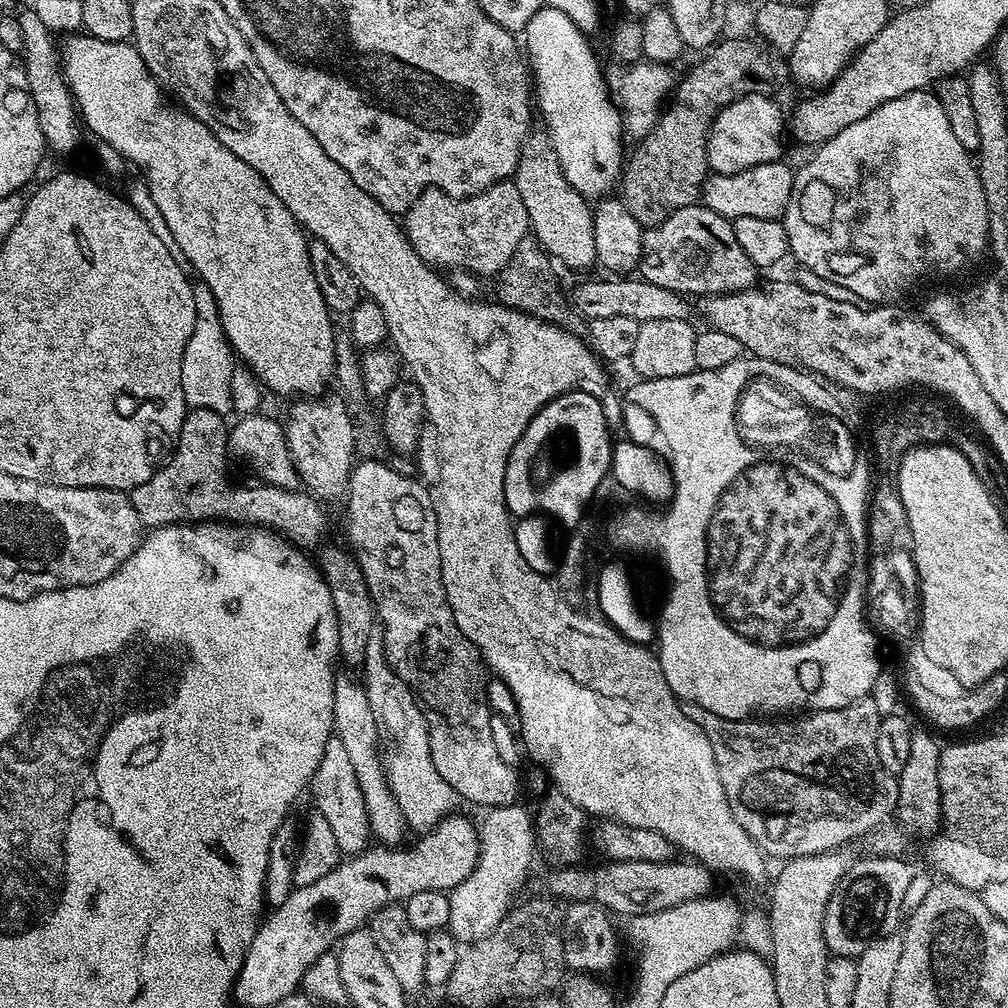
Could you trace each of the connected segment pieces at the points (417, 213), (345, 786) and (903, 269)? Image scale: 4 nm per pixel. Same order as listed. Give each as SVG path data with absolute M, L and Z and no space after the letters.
M511 179L492 184L486 191L476 196L463 198L448 196L439 188L426 188L408 211L403 213L402 228L408 241L412 243L412 249L426 262L433 265L445 264L446 267L452 268L451 270L463 270L473 274L481 274L480 272L499 274L508 266L511 256L518 249L518 244L530 232L526 205L518 192L518 186Z
M333 738L326 742L322 762L312 776L310 796L311 792L312 800L316 803L315 811L320 812L322 818L326 818L326 823L338 842L340 853L348 858L359 856L369 847L372 827L368 825L366 802L362 798L362 786L358 786L358 774L354 774L354 765L351 764L340 740Z
M921 90L919 92L911 92L905 96L899 96L893 100L887 100L882 106L875 108L870 114L866 114L866 118L862 118L858 122L854 122L850 126L846 126L834 136L830 138L824 144L819 145L815 149L816 152L808 160L808 165L805 166L801 172L797 171L795 173L793 182L792 182L792 197L788 203L788 209L784 211L782 217L782 223L786 234L788 235L788 251L790 253L791 259L796 259L795 262L799 267L805 268L806 270L812 270L814 274L818 274L821 278L829 279L830 282L837 283L838 286L844 286L848 290L852 290L854 294L859 296L861 301L867 302L872 306L880 306L885 302L896 302L900 295L903 292L908 292L916 284L916 279L919 276L924 276L927 274L931 268L945 268L948 272L960 272L964 267L967 266L971 260L976 260L980 255L985 255L988 245L988 203L986 202L986 194L982 190L982 182L980 181L980 174L977 168L977 165L974 163L973 157L969 152L962 146L962 142L958 142L958 137L955 136L954 130L950 130L950 121L946 118L946 110L942 110L942 106L938 102L938 98L931 91Z

